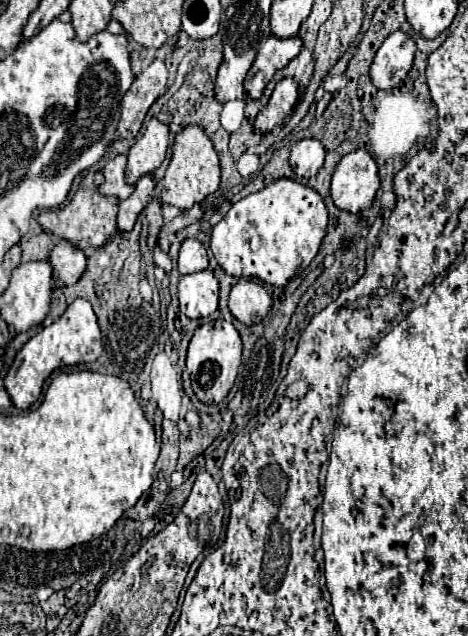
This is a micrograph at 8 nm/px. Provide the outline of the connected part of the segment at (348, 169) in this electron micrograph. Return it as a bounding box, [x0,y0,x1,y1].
[331,149,379,213]

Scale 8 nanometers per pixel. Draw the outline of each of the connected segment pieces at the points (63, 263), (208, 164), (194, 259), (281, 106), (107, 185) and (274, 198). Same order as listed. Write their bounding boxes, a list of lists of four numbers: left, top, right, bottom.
[[47,241,87,287],[161,125,219,209],[179,239,209,275],[255,79,299,133],[99,155,133,201],[211,179,327,287]]

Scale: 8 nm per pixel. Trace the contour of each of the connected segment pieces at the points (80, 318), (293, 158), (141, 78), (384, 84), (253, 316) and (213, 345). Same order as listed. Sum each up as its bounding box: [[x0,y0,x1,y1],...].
[[3,299,103,409],[289,139,325,179],[119,59,167,139],[369,31,417,89],[229,279,271,325],[187,319,241,405]]

